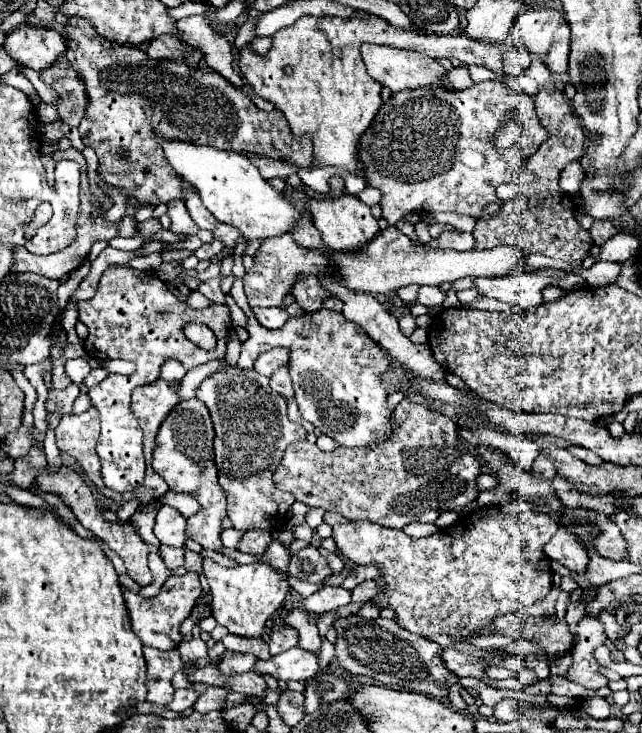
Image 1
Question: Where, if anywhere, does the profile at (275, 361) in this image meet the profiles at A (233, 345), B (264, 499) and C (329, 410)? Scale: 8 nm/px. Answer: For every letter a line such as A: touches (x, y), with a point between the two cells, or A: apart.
A: apart
B: touches (260, 373)
C: touches (273, 347)

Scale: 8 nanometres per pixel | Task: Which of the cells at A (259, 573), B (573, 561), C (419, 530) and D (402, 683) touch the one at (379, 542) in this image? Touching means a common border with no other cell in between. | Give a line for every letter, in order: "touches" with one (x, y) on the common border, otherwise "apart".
A: apart
B: touches (546, 543)
C: touches (419, 537)
D: touches (411, 631)

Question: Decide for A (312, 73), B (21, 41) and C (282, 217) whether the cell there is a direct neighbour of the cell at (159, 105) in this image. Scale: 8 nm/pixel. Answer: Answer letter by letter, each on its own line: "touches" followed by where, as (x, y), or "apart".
A: touches (294, 136)
B: touches (65, 45)
C: touches (185, 140)

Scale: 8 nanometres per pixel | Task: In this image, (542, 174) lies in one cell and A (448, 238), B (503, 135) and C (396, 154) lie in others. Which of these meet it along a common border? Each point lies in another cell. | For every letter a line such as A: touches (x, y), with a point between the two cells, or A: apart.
A: touches (474, 239)
B: apart
C: touches (540, 144)

